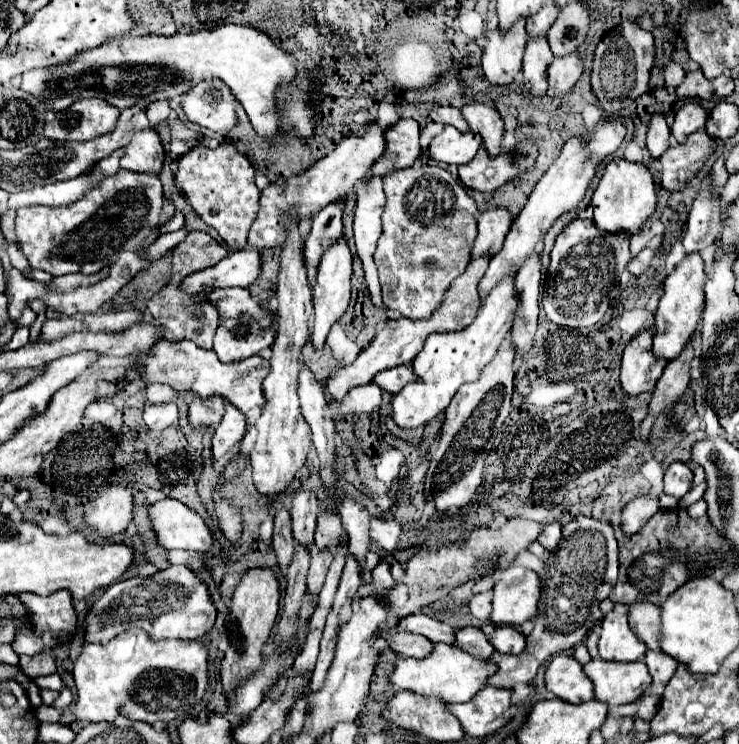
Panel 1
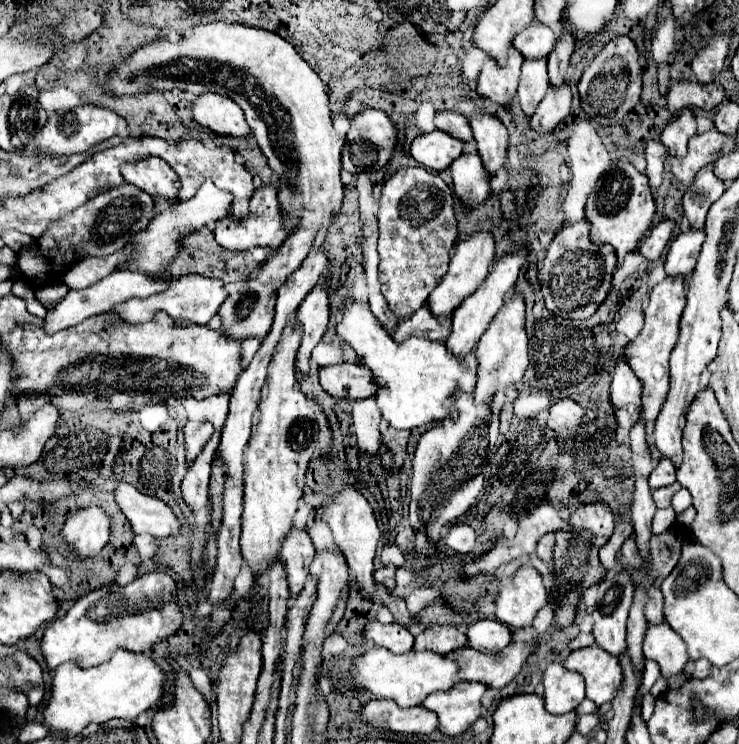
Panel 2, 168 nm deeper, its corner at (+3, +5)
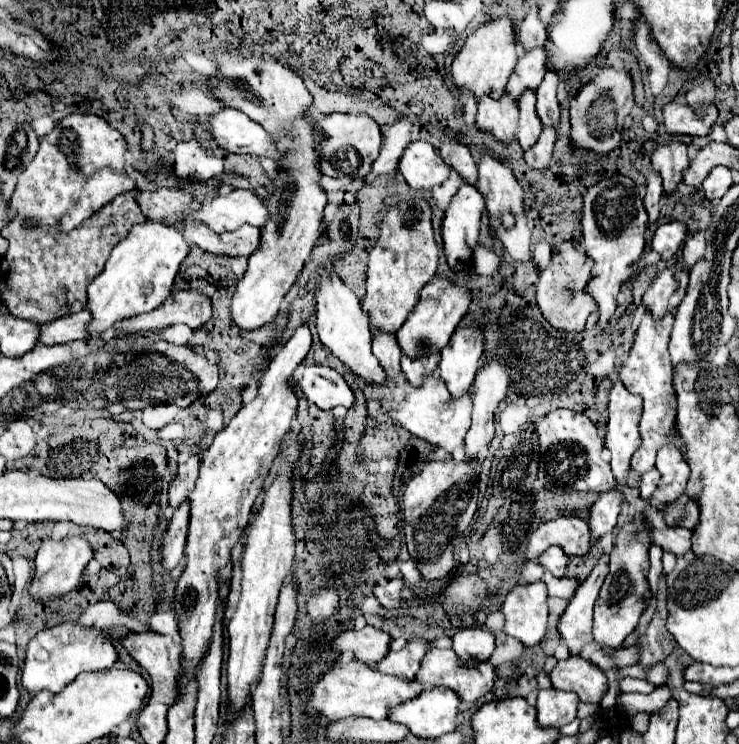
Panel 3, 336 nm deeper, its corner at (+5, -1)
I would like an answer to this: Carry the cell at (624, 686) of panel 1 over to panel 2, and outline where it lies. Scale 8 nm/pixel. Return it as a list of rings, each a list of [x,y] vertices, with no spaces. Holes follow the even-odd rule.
[[[588,646],[582,650],[574,650],[564,666],[568,670],[576,670],[586,680],[586,698],[594,700],[598,706],[610,702],[618,688],[624,682],[620,660],[600,646]]]

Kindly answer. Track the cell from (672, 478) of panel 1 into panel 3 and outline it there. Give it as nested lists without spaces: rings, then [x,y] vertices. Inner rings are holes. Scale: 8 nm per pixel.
[[[652,468],[650,472],[644,472],[642,474],[642,480],[640,480],[640,496],[644,500],[648,500],[654,494],[656,486],[658,486],[658,470]]]

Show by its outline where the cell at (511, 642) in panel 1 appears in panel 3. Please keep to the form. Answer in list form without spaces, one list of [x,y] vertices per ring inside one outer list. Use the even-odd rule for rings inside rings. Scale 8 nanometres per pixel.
[[[464,628],[452,636],[452,650],[462,664],[486,662],[494,650],[494,636],[484,628]]]

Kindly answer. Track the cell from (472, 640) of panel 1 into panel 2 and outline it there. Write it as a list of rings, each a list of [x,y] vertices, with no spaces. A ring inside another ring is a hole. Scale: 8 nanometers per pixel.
[[[434,624],[426,628],[426,632],[418,634],[414,642],[414,650],[434,650],[440,654],[450,654],[466,646],[468,646],[466,632],[454,624]]]

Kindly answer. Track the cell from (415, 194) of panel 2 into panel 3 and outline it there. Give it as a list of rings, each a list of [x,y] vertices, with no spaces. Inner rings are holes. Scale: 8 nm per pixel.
[[[414,200],[414,202],[402,202],[398,206],[392,206],[382,222],[382,234],[376,240],[372,252],[370,252],[370,262],[368,262],[368,284],[366,284],[366,296],[362,300],[362,310],[368,314],[368,324],[372,334],[394,334],[410,310],[418,302],[418,292],[434,278],[436,274],[436,264],[438,264],[438,248],[434,242],[434,232],[432,232],[432,220],[430,220],[432,208],[426,200]]]

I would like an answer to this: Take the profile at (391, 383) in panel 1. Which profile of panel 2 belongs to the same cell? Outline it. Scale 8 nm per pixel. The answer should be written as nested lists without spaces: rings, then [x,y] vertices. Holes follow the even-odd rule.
[[[362,364],[324,366],[320,368],[320,384],[336,398],[370,398],[382,388],[374,372]]]

